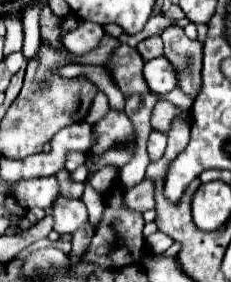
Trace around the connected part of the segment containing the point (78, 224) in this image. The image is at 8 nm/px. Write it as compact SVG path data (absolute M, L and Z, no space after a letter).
M60 197L52 207L52 217L54 217L54 231L58 231L60 235L66 233L72 235L88 225L88 211L80 199L70 201Z

